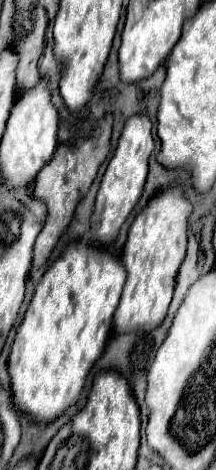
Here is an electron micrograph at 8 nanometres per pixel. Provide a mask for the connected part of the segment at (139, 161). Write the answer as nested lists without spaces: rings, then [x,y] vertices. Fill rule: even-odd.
[[[145,112],[131,116],[123,126],[123,132],[117,142],[117,150],[103,174],[103,180],[101,180],[101,186],[97,192],[97,200],[95,200],[95,210],[91,216],[91,240],[95,244],[105,246],[117,238],[119,228],[123,226],[123,222],[127,220],[129,212],[133,210],[133,206],[137,204],[137,200],[143,192],[145,178],[147,178],[147,160],[155,146],[151,128],[153,128],[153,124]]]

